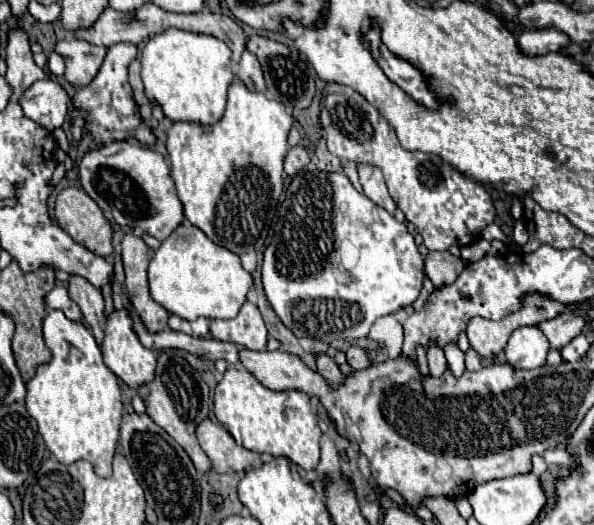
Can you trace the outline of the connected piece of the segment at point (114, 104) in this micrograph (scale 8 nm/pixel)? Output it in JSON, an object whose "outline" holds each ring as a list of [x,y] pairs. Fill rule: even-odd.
{"outline":[[[118,43],[110,47],[102,67],[98,69],[98,75],[94,77],[94,81],[88,83],[86,87],[82,87],[72,97],[74,107],[88,115],[84,127],[92,135],[96,145],[106,145],[112,141],[126,141],[126,139],[136,139],[136,141],[146,143],[146,145],[156,143],[156,135],[154,135],[150,123],[146,123],[140,117],[138,105],[132,97],[132,89],[128,85],[128,63],[136,55],[138,55],[138,48],[131,43]]]}

